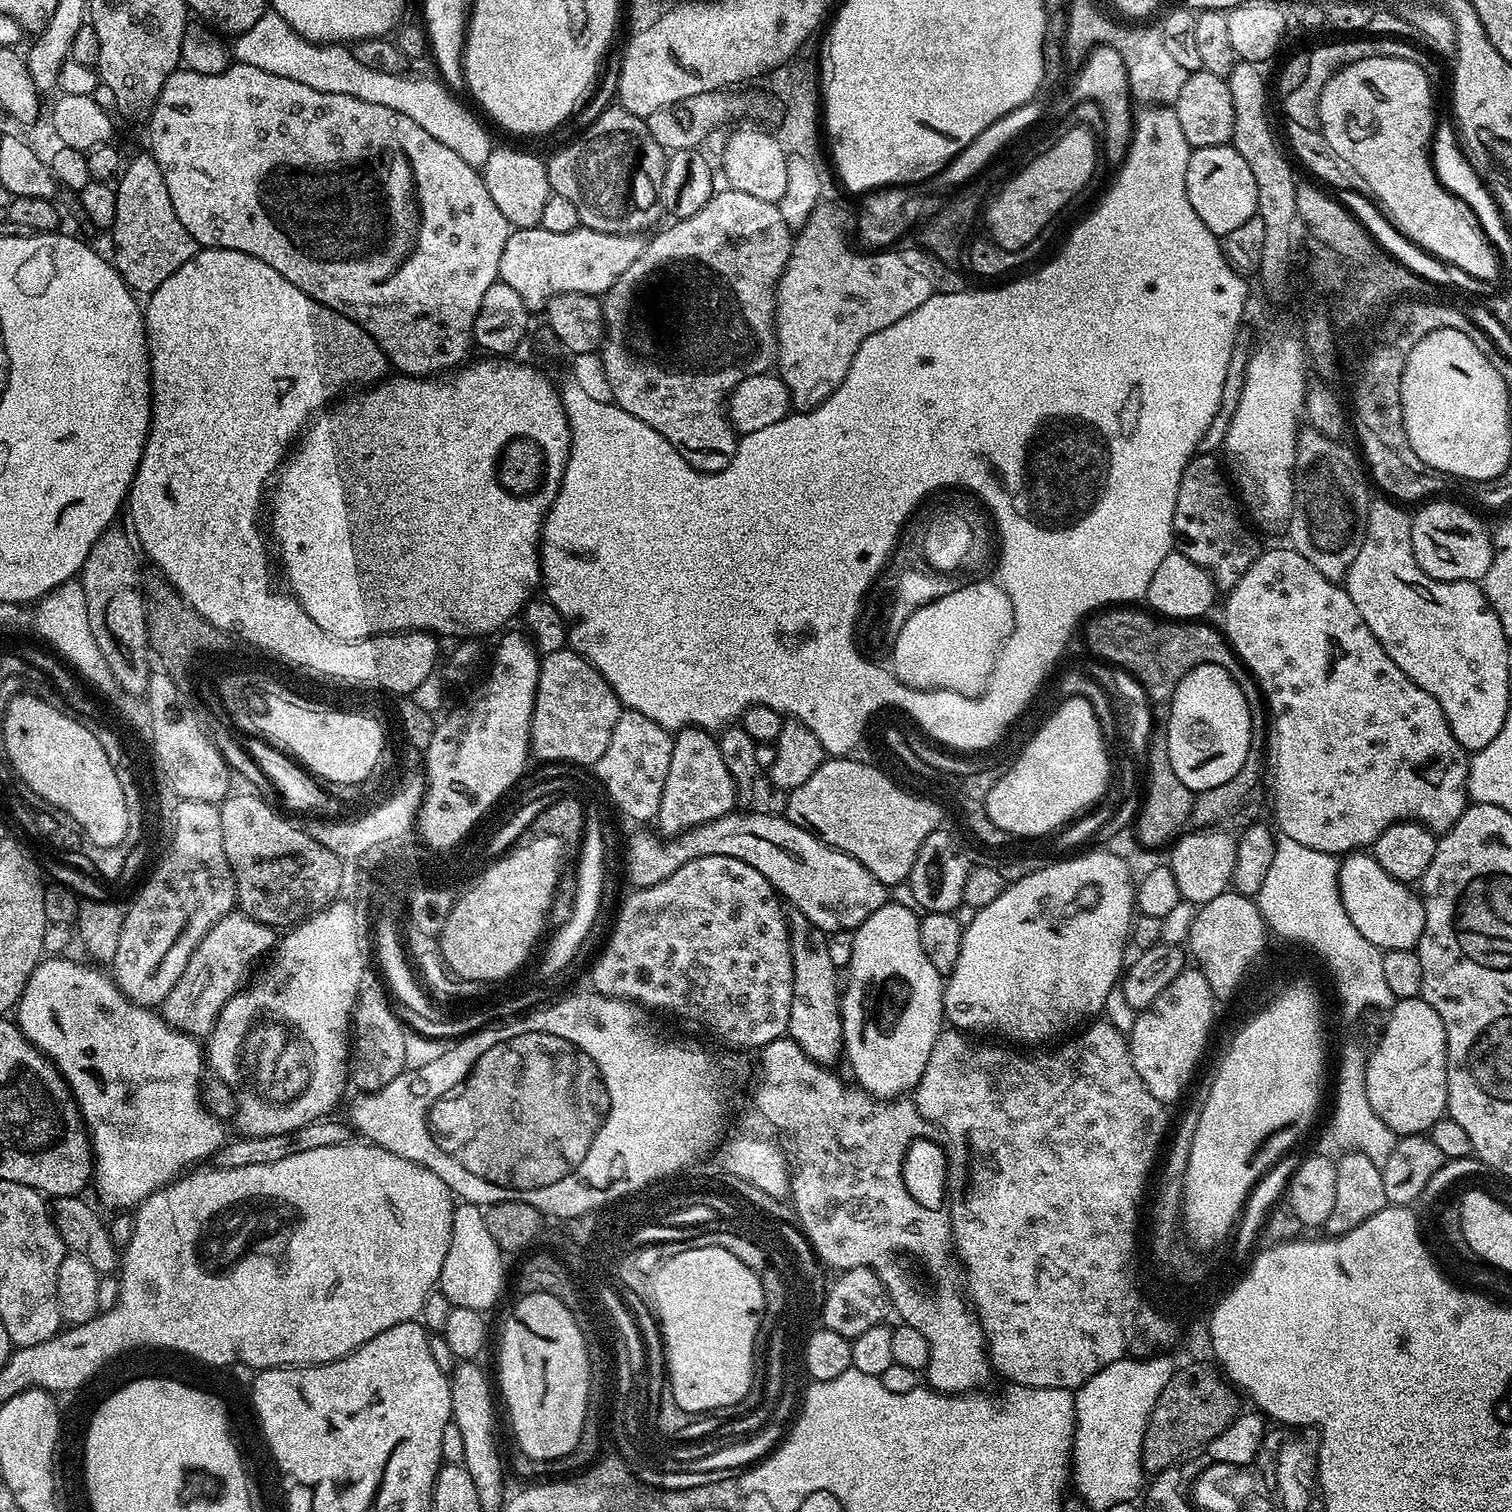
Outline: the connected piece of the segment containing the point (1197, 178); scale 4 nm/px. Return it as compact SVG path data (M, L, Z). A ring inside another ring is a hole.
M1228 144L1192 148L1186 166L1186 194L1190 198L1190 206L1194 206L1194 214L1206 222L1206 226L1218 238L1223 238L1248 219L1256 215L1258 206L1258 186L1254 186L1254 174L1250 174L1250 166L1246 166L1246 158L1238 154L1238 150Z

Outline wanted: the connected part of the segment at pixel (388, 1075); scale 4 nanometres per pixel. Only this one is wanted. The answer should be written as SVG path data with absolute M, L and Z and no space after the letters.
M366 970L359 982L358 998L353 1008L352 1059L349 1065L349 1079L361 1093L377 1092L390 1084L407 1069L407 1031L392 1012L390 994L377 971Z

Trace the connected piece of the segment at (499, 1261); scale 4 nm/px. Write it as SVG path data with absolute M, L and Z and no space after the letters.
M457 1203L452 1210L450 1250L446 1250L446 1262L442 1262L438 1291L452 1303L453 1308L491 1313L491 1308L504 1292L504 1259L505 1253L486 1227L481 1205Z

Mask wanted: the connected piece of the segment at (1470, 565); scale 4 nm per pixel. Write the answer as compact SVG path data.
M1432 498L1421 503L1412 516L1410 542L1414 558L1426 575L1435 580L1483 581L1492 561L1492 532L1474 513L1452 500Z

